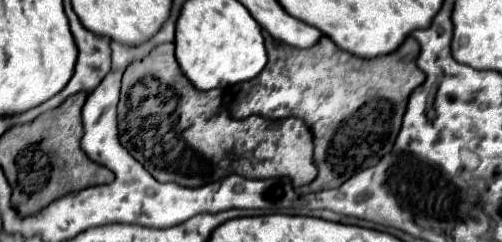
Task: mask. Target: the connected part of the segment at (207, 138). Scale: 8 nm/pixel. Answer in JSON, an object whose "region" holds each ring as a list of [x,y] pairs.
{"region":[[[173,44],[157,46],[145,60],[133,62],[121,84],[121,102],[119,102],[119,140],[129,150],[129,154],[139,160],[145,170],[159,182],[173,182],[187,188],[199,188],[217,180],[223,180],[231,174],[275,174],[291,178],[293,186],[305,186],[317,176],[317,168],[311,160],[311,130],[299,118],[287,118],[279,122],[259,124],[259,116],[249,116],[245,120],[235,120],[231,112],[223,106],[221,90],[201,92],[197,90],[187,76],[181,72],[175,56]]]}

